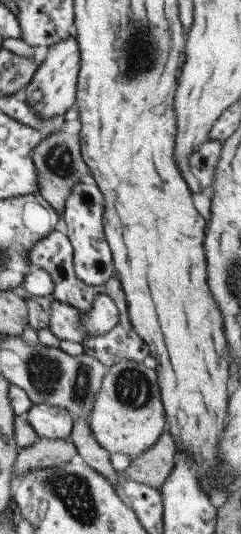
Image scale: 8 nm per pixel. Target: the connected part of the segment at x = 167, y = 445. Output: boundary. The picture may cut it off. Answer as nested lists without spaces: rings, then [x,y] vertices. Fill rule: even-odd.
[[[164,434],[150,450],[133,458],[130,466],[123,471],[126,479],[161,490],[174,468],[176,446],[170,434]]]

